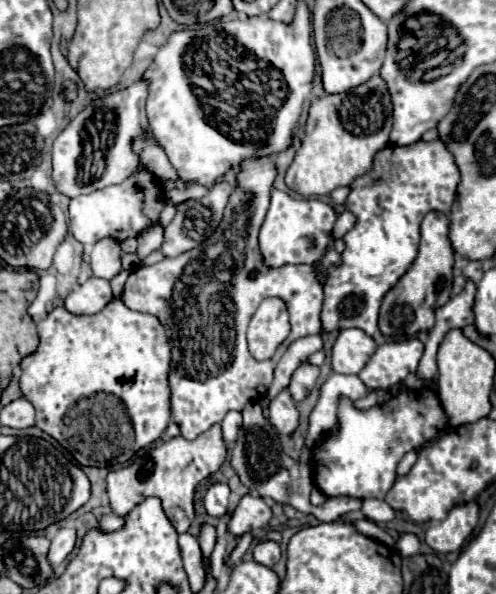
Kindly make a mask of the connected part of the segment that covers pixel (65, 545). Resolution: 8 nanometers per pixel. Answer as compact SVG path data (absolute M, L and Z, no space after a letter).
M62 528L52 544L50 544L50 550L48 550L48 562L52 566L58 566L60 562L66 560L66 556L72 552L74 548L74 542L76 542L76 530L74 528Z

